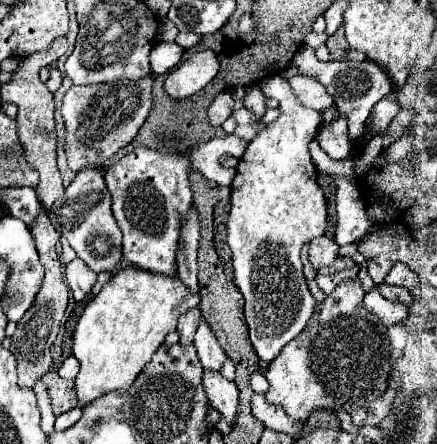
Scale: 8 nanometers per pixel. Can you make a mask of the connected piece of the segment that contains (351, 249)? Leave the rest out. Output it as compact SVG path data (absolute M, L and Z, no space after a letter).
M347 244L347 246L341 246L339 248L339 256L349 256L359 268L365 268L367 264L365 264L365 258L363 258L363 254L357 250L357 244Z

